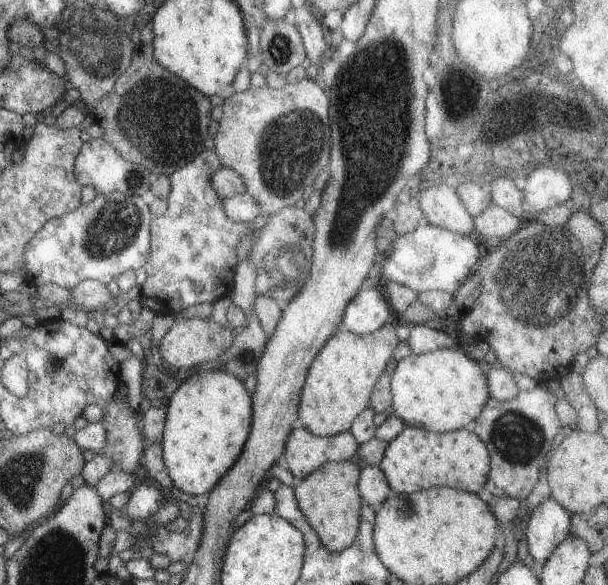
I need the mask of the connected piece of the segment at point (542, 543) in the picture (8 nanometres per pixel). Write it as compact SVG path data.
M552 498L540 502L525 524L526 552L538 564L544 564L550 552L569 535L570 513Z

